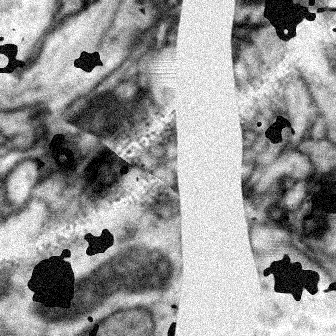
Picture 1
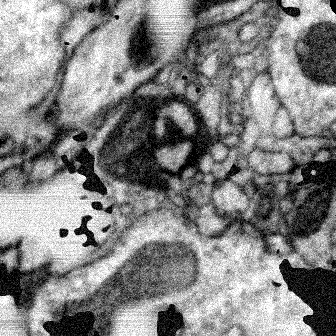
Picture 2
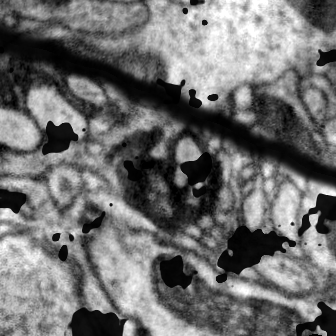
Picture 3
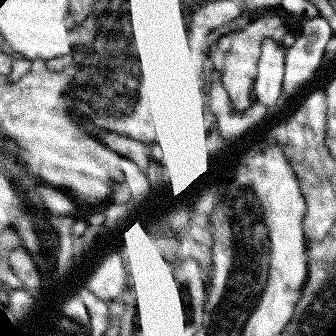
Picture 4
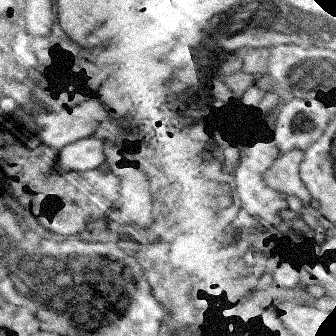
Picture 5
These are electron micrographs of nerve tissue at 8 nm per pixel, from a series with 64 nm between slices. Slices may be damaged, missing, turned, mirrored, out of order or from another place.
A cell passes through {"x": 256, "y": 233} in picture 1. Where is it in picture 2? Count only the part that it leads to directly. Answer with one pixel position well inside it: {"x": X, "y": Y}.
{"x": 206, "y": 222}

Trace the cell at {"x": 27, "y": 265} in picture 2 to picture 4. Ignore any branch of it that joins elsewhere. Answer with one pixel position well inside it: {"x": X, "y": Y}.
{"x": 269, "y": 85}

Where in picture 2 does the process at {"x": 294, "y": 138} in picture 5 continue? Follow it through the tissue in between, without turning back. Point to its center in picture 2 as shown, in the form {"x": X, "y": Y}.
{"x": 265, "y": 103}

